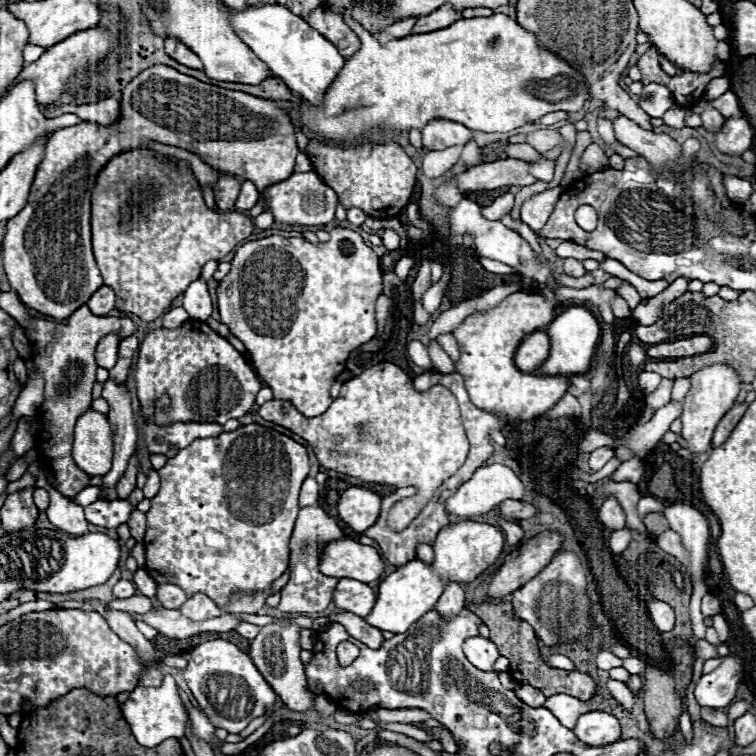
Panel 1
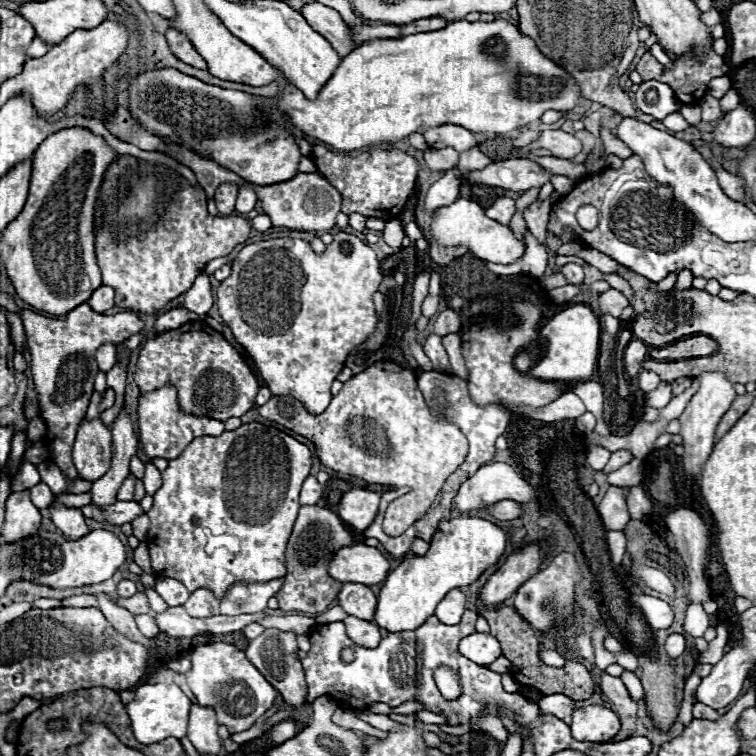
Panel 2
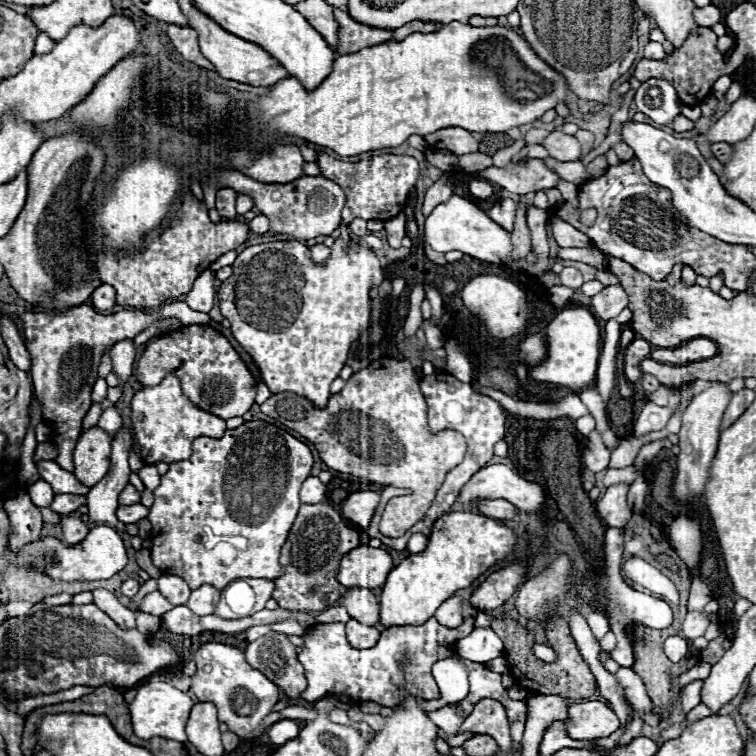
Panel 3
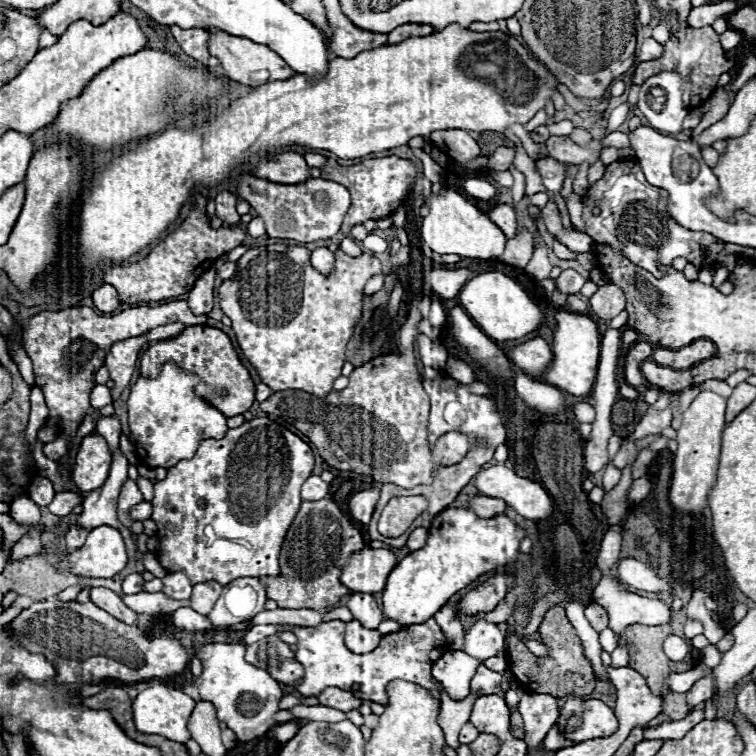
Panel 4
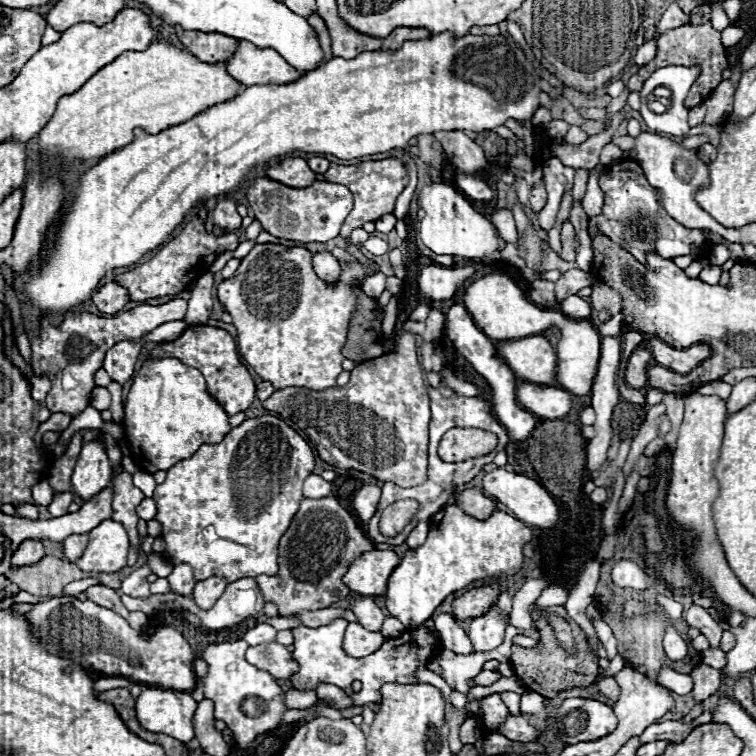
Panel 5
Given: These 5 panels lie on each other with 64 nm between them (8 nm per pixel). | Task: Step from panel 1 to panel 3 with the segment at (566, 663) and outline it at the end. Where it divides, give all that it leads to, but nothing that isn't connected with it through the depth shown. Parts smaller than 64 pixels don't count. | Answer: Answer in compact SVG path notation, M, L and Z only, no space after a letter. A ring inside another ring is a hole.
M535 643L533 652L537 658L544 662L552 663L556 660L556 654L554 650L545 644Z

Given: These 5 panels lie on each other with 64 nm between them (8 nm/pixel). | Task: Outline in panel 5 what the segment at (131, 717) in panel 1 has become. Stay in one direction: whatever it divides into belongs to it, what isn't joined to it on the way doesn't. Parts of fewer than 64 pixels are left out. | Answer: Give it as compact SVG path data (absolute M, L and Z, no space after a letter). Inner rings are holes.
M146 688L136 698L136 716L142 728L150 732L168 734L180 742L194 738L192 716L198 702L184 692Z

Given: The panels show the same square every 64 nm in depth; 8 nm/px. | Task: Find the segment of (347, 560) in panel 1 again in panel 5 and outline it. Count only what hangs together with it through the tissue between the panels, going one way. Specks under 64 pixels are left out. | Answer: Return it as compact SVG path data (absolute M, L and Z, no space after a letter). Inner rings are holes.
M370 550L350 564L350 570L342 580L352 592L358 592L362 596L382 596L386 592L388 576L396 564L400 564L396 552Z

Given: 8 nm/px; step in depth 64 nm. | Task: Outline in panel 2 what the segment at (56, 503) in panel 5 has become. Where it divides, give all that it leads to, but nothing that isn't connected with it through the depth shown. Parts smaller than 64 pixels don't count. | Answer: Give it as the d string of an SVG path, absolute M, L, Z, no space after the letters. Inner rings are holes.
M90 492L86 494L60 494L56 498L56 504L64 504L66 508L82 508L90 504Z

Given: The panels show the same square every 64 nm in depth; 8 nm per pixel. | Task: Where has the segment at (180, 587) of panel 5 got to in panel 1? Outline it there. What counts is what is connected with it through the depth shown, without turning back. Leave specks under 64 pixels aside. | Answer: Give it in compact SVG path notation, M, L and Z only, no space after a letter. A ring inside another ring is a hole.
M168 582L168 584L158 584L156 598L162 602L164 608L180 608L180 604L184 604L188 596L180 586Z

